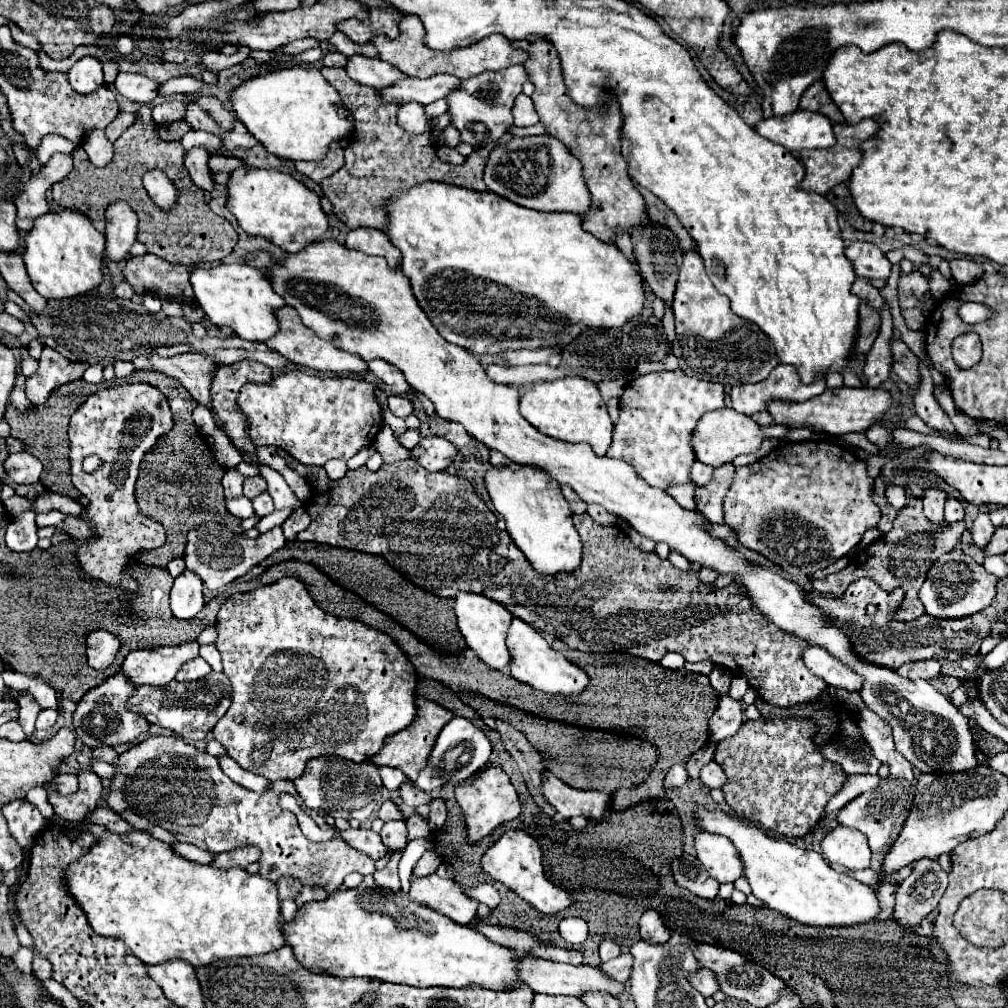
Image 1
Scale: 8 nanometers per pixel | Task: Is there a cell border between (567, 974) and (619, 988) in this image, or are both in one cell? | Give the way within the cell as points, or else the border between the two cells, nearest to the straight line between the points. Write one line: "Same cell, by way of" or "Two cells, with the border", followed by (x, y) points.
Same cell, by way of (593, 981)

